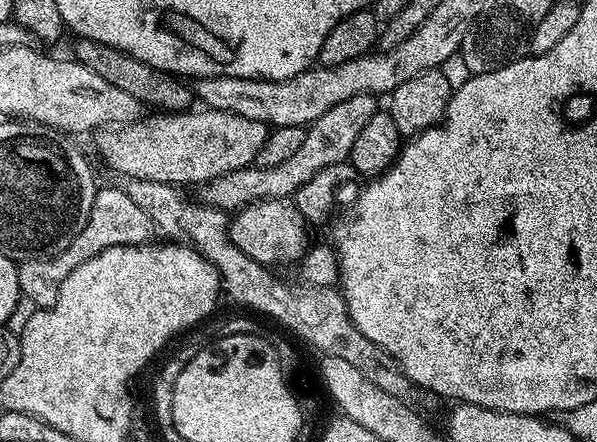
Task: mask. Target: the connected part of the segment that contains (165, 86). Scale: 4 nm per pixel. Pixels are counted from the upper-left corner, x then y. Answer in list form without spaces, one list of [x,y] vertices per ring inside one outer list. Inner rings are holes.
[[[79,38],[74,42],[75,61],[80,62],[84,67],[102,77],[102,80],[109,81],[114,88],[119,88],[122,92],[127,92],[134,96],[143,105],[152,107],[165,113],[183,113],[187,111],[194,100],[194,94],[191,87],[180,82],[177,77],[165,73],[163,70],[150,68],[149,65],[136,60],[128,53],[120,49],[111,48],[110,45],[100,44],[94,40]],[[192,101],[192,103],[190,103]]]

